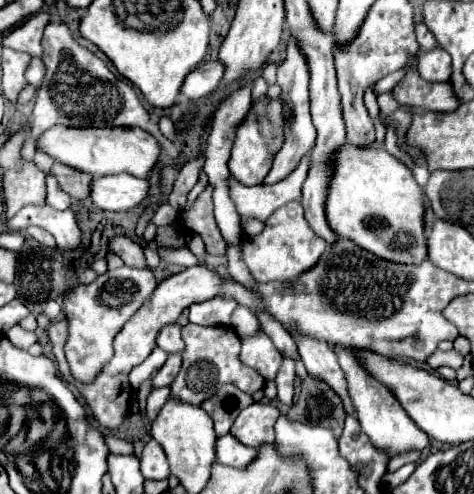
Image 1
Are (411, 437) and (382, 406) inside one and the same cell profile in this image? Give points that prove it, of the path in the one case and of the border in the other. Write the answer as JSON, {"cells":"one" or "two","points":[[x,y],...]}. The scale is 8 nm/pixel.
{"cells":"one","points":[[386,424]]}

